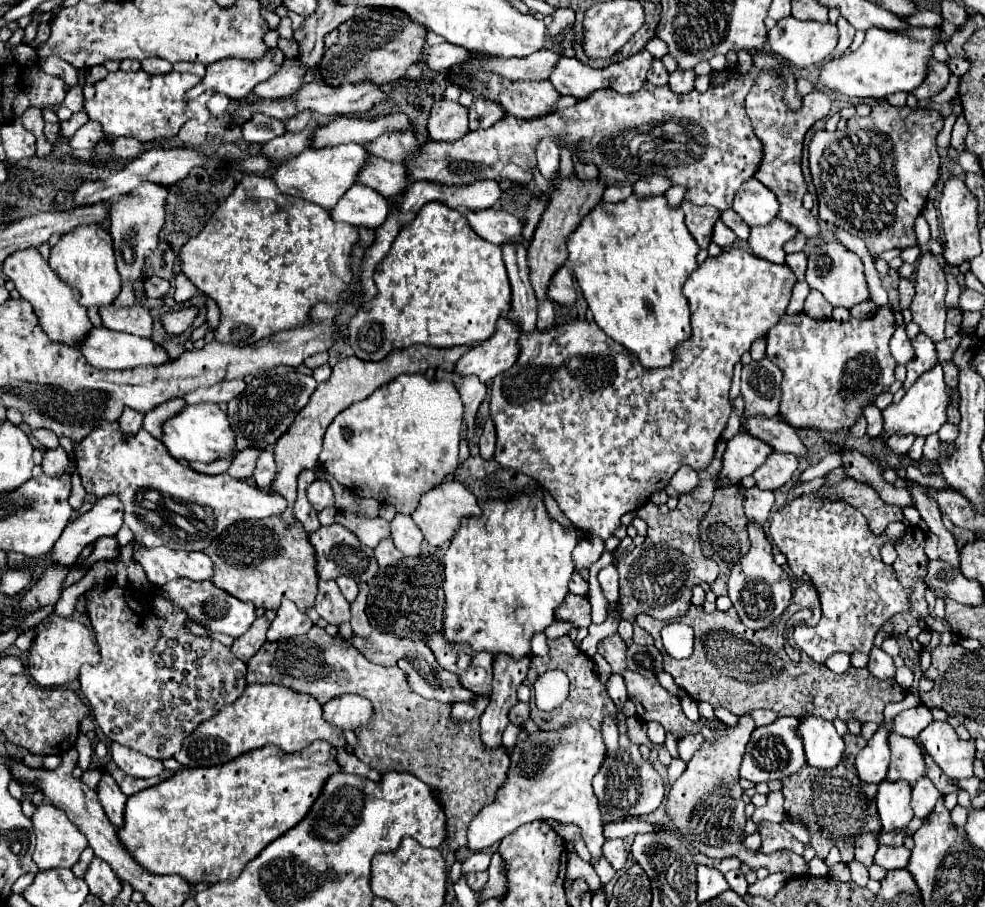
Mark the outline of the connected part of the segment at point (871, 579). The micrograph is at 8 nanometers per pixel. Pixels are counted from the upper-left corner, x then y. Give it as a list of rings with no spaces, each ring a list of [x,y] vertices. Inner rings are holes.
[[[822,488],[810,494],[802,494],[794,500],[790,500],[786,506],[782,506],[772,516],[770,534],[774,544],[780,548],[782,554],[788,558],[788,566],[794,572],[796,578],[808,576],[810,582],[816,586],[820,594],[822,604],[822,620],[818,626],[809,627],[805,624],[794,628],[793,638],[796,646],[806,652],[812,660],[824,664],[826,658],[830,658],[836,652],[864,652],[870,654],[874,648],[874,636],[880,630],[880,626],[890,620],[896,612],[908,612],[910,610],[910,594],[902,588],[898,582],[898,576],[894,574],[894,568],[882,562],[880,550],[888,542],[898,542],[904,538],[908,526],[906,524],[890,524],[882,534],[874,534],[864,518],[864,514],[858,512],[858,508],[852,508],[844,500],[828,500],[822,494]]]

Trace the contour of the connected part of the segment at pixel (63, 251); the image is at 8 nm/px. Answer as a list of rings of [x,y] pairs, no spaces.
[[[80,226],[78,230],[64,234],[60,242],[52,248],[48,262],[58,278],[80,292],[80,304],[84,308],[110,306],[120,294],[120,278],[116,272],[112,238],[110,232],[102,226]]]

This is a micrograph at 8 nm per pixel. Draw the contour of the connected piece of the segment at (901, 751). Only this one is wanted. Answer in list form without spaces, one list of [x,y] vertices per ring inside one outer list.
[[[892,734],[890,736],[890,750],[892,750],[892,760],[890,760],[890,768],[886,774],[888,782],[906,780],[906,782],[914,784],[926,776],[924,754],[922,754],[922,748],[918,746],[916,740]]]

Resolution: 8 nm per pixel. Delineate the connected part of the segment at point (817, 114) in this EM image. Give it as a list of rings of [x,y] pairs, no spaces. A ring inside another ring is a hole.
[[[762,72],[754,82],[754,88],[746,96],[746,114],[752,120],[756,136],[764,144],[764,160],[756,172],[756,178],[762,180],[766,186],[770,186],[770,190],[778,194],[778,200],[782,206],[782,210],[778,212],[778,218],[796,226],[808,238],[818,238],[820,228],[818,228],[818,220],[802,204],[802,198],[806,194],[806,182],[800,170],[802,142],[804,142],[804,134],[808,132],[808,128],[816,120],[830,114],[830,106],[832,106],[830,96],[814,90],[808,96],[804,96],[800,110],[796,112],[788,110],[786,104],[782,102],[782,82],[774,72]]]

